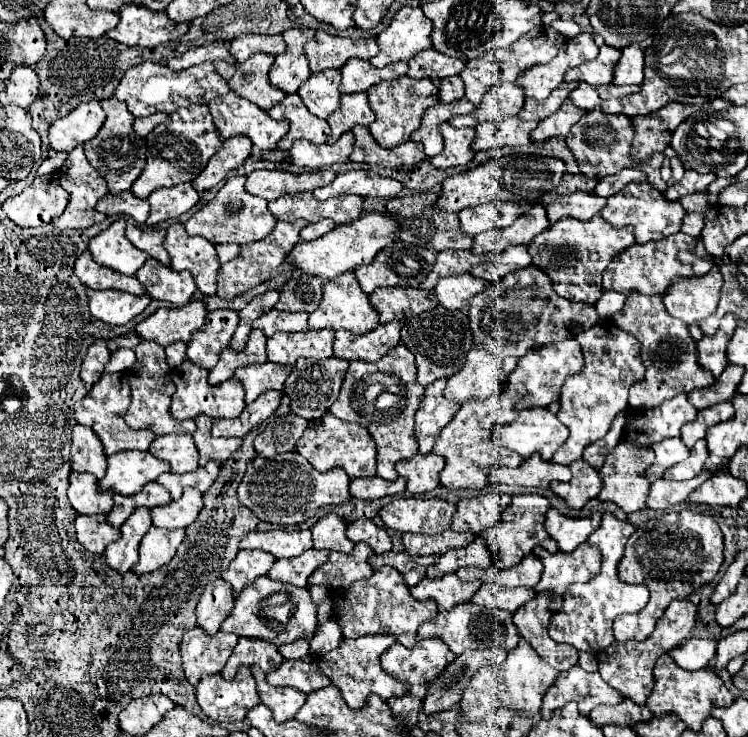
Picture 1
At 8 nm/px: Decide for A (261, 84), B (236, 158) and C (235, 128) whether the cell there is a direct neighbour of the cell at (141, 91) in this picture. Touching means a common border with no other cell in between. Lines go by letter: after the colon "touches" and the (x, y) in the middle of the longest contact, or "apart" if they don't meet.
A: touches (221, 75)
B: apart
C: touches (218, 95)

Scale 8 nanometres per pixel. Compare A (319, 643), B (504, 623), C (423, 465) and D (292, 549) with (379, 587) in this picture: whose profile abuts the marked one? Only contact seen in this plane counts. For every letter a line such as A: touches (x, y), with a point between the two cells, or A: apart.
A: touches (340, 626)
B: touches (421, 623)
C: apart
D: apart

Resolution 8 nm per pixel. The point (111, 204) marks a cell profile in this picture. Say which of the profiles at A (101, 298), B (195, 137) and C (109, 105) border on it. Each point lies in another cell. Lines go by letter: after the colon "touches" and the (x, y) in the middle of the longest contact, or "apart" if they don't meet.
A: apart
B: touches (136, 195)
C: touches (119, 192)

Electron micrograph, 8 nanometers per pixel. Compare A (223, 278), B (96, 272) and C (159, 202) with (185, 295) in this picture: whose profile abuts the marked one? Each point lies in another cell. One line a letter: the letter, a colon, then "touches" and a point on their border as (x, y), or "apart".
A: apart
B: touches (141, 283)
C: apart

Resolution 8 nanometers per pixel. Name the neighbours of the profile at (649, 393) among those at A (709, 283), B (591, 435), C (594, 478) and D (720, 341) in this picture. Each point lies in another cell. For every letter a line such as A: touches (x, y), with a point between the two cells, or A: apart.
A: touches (671, 313)
B: touches (639, 356)
C: apart
D: touches (700, 362)

